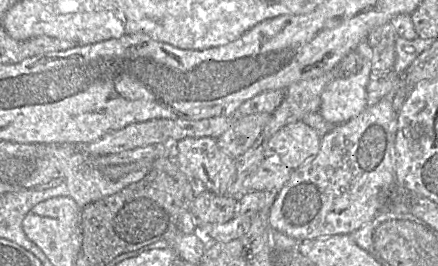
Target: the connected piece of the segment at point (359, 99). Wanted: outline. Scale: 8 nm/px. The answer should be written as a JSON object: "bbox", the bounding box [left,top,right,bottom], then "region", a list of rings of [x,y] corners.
{"bbox":[319,59,371,125],"region":[[[363,59],[359,72],[338,75],[323,90],[319,113],[328,122],[340,125],[358,116],[368,106],[367,85],[371,59]]]}

